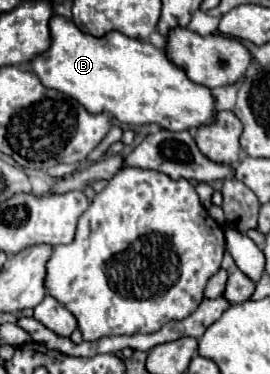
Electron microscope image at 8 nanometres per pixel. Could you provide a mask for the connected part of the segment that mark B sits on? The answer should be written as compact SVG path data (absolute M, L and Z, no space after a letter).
M51 16L49 32L51 46L47 52L35 56L29 62L31 72L35 72L43 86L71 96L81 106L85 106L87 112L113 114L123 124L159 124L165 130L189 130L203 124L211 124L215 120L215 100L209 88L191 82L181 68L169 62L163 50L147 42L127 38L121 32L107 32L101 38L85 34L73 24L73 20L67 20L65 16Z

